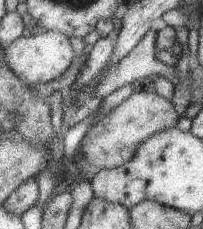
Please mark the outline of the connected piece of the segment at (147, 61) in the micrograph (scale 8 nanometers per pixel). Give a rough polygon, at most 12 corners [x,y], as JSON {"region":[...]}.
{"region":[[158,19],[140,44],[107,72],[94,97],[163,75],[175,83],[177,67],[158,60]]}

